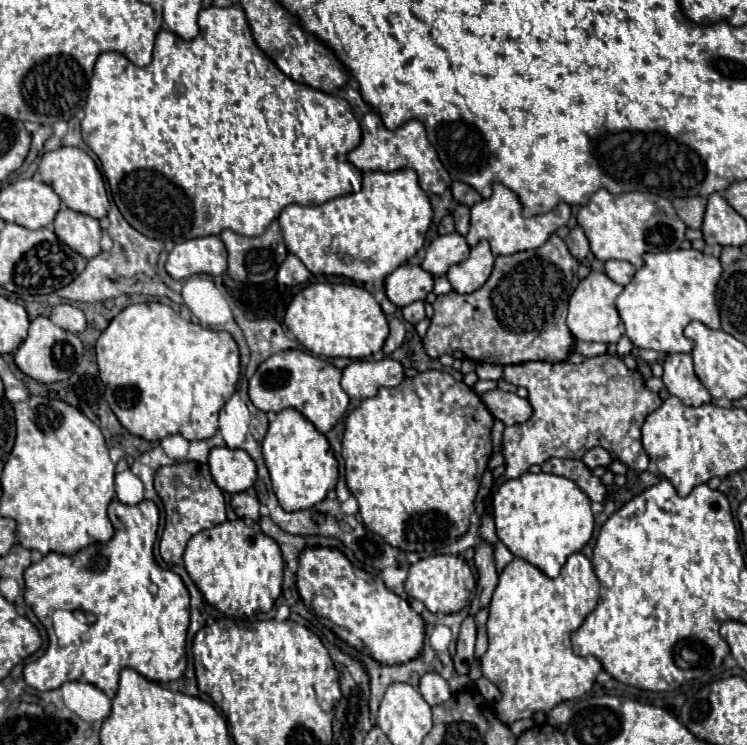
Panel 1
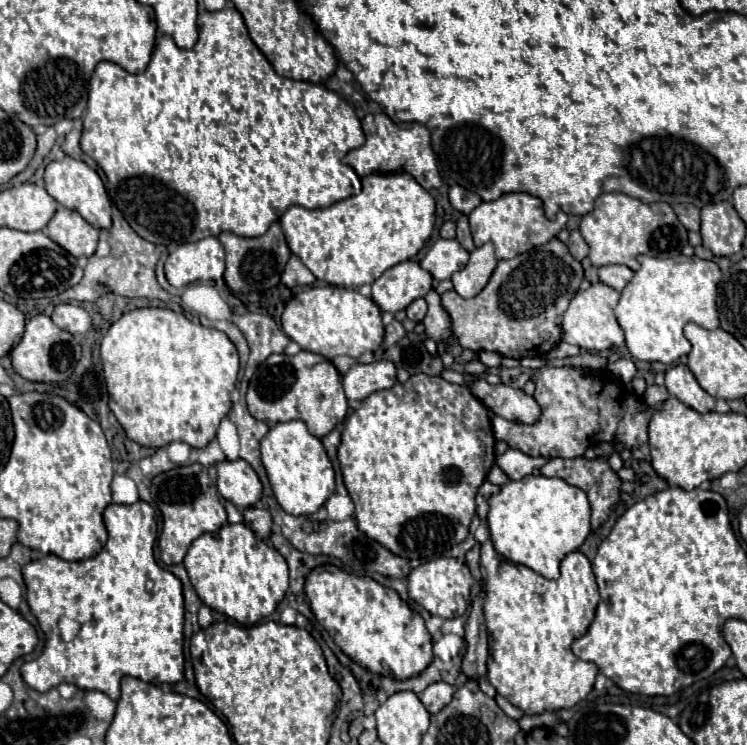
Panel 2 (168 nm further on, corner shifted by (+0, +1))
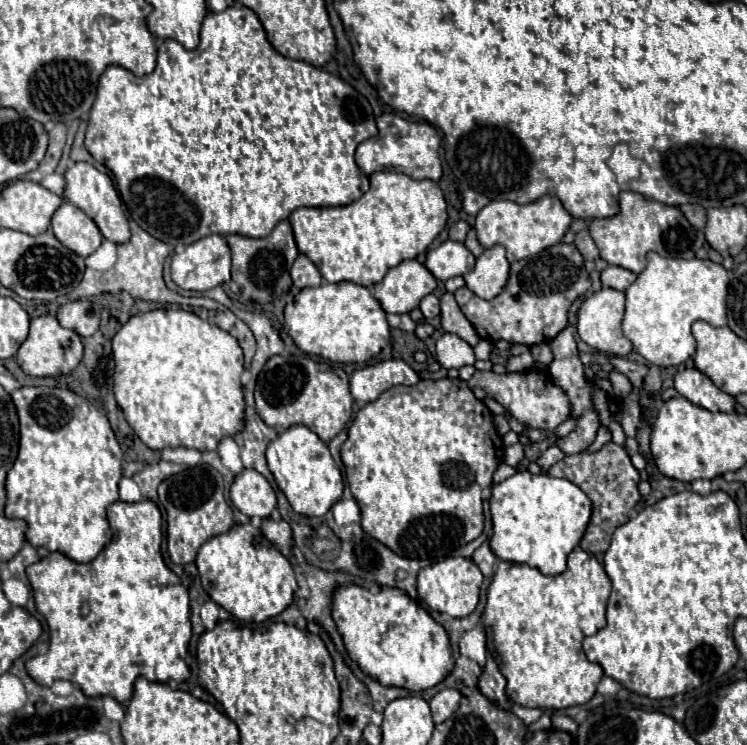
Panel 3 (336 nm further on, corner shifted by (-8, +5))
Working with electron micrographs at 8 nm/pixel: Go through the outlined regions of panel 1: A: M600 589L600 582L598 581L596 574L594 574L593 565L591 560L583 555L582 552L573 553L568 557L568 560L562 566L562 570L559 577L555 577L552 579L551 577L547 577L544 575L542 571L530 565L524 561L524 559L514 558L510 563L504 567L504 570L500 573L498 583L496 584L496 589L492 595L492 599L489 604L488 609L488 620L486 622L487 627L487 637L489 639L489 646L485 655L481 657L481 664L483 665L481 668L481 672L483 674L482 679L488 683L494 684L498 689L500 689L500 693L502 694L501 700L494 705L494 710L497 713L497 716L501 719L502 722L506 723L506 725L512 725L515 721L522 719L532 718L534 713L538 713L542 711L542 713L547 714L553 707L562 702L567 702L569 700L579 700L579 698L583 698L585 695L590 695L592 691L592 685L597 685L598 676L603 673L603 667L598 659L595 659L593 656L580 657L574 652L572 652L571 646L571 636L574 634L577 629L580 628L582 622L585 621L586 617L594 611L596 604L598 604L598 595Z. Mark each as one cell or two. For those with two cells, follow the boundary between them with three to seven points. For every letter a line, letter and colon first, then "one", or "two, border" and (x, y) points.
A: one

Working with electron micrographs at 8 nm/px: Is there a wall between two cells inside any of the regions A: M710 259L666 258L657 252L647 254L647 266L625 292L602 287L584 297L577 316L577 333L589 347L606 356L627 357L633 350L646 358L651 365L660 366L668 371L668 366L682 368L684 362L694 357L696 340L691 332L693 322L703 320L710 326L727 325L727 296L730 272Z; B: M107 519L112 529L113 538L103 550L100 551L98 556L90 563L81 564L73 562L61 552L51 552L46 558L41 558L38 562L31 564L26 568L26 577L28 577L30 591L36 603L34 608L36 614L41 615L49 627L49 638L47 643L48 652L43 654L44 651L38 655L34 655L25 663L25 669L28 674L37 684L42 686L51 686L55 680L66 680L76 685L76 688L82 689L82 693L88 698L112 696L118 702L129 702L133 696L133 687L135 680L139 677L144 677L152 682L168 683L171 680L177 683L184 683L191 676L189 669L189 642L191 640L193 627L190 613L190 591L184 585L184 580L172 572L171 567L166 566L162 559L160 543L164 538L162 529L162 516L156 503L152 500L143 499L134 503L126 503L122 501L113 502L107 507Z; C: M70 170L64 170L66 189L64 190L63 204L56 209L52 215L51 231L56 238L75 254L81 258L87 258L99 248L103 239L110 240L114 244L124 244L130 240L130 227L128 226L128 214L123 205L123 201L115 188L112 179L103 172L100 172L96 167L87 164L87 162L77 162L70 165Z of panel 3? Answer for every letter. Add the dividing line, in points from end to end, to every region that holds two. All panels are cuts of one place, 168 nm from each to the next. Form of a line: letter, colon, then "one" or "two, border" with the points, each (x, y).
A: two, border (625, 292), (621, 331), (632, 344), (633, 349)
B: one
C: two, border (64, 200), (77, 205), (95, 224), (103, 238)

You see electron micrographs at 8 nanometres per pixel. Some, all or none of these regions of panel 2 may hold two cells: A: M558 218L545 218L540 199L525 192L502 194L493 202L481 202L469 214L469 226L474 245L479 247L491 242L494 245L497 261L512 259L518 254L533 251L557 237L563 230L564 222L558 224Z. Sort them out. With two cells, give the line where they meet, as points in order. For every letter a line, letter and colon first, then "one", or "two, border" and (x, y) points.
A: one

